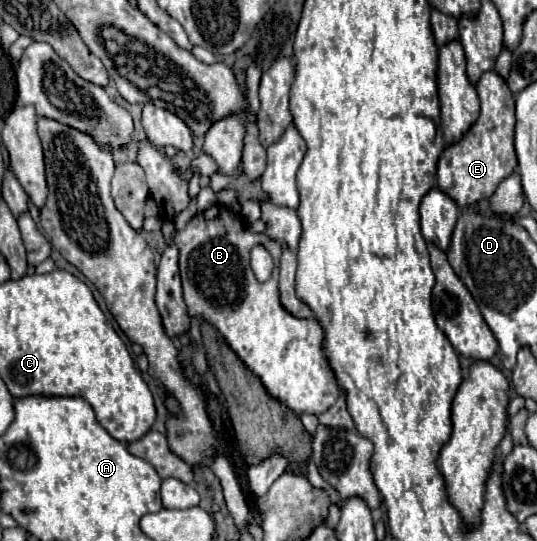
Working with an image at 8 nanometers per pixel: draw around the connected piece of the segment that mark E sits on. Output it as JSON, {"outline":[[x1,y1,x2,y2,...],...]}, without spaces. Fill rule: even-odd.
{"outline":[[488,70,480,76,476,92,482,106,478,120,458,142,446,146,438,160,438,188,462,208,492,196,496,186,516,168,514,96,506,80,498,72]]}

